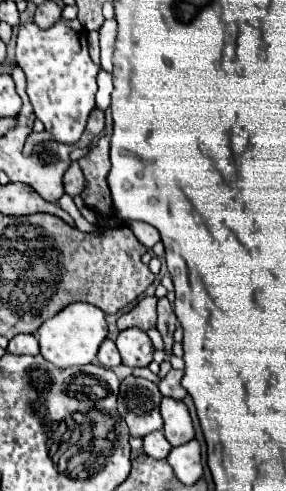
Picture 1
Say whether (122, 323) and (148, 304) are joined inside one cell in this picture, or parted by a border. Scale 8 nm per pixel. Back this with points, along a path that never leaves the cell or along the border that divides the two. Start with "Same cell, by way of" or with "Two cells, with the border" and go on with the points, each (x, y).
Same cell, by way of (132, 322)

